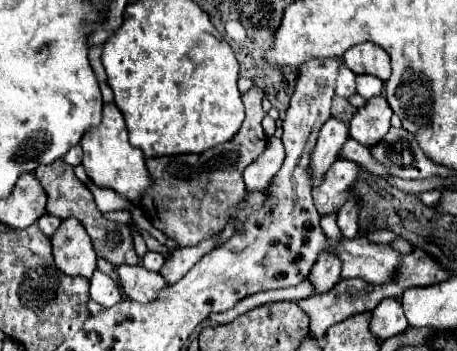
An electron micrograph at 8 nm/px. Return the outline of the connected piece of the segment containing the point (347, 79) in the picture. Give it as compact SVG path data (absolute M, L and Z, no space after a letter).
M344 64L340 66L340 76L336 82L336 96L340 98L350 98L356 94L356 82L354 82L354 72L348 70Z

